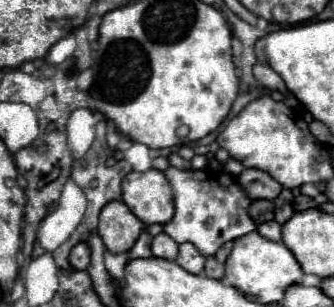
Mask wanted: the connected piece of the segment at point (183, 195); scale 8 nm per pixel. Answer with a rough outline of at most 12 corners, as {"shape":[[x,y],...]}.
{"shape":[[165,171],[175,215],[163,231],[215,255],[257,229],[235,177]]}

